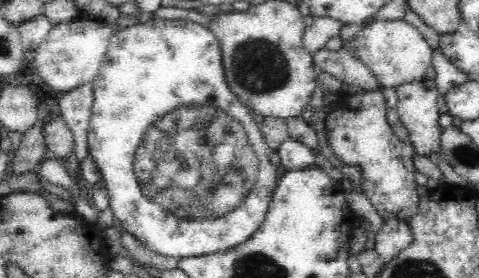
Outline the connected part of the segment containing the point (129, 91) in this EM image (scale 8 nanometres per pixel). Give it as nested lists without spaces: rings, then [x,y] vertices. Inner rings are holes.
[[[152,18],[145,23],[135,23],[133,26],[128,26],[127,28],[121,29],[116,28],[114,34],[109,40],[109,46],[105,54],[105,58],[101,64],[98,75],[93,80],[93,107],[91,114],[91,121],[89,124],[88,131],[88,154],[95,161],[97,167],[99,167],[99,172],[103,176],[103,181],[105,181],[105,186],[107,188],[107,196],[110,204],[110,209],[113,211],[115,218],[119,220],[122,225],[122,231],[131,233],[134,238],[137,238],[149,251],[153,251],[159,255],[170,256],[176,259],[187,258],[187,257],[197,257],[201,255],[217,254],[220,251],[231,250],[243,242],[247,242],[251,238],[252,234],[261,226],[263,219],[265,218],[266,212],[268,211],[268,206],[270,205],[270,200],[273,194],[273,190],[276,186],[277,181],[277,170],[273,166],[271,160],[268,157],[269,149],[262,138],[262,132],[255,122],[255,116],[252,111],[245,107],[231,92],[228,87],[226,80],[224,79],[224,68],[222,56],[220,53],[219,42],[216,41],[215,35],[204,26],[200,24],[195,24],[189,20],[165,20],[161,18]]]

